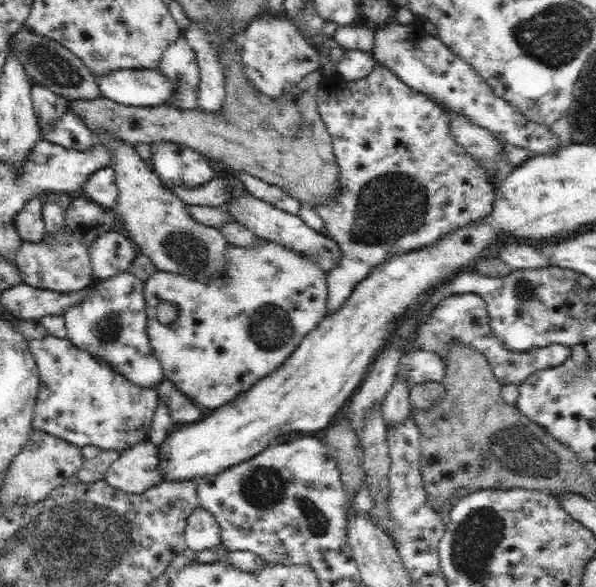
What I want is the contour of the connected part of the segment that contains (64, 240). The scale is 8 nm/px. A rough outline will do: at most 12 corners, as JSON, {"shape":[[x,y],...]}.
{"shape":[[73,194],[63,227],[22,241],[22,283],[61,293],[96,279],[90,245],[122,231],[113,208]]}

